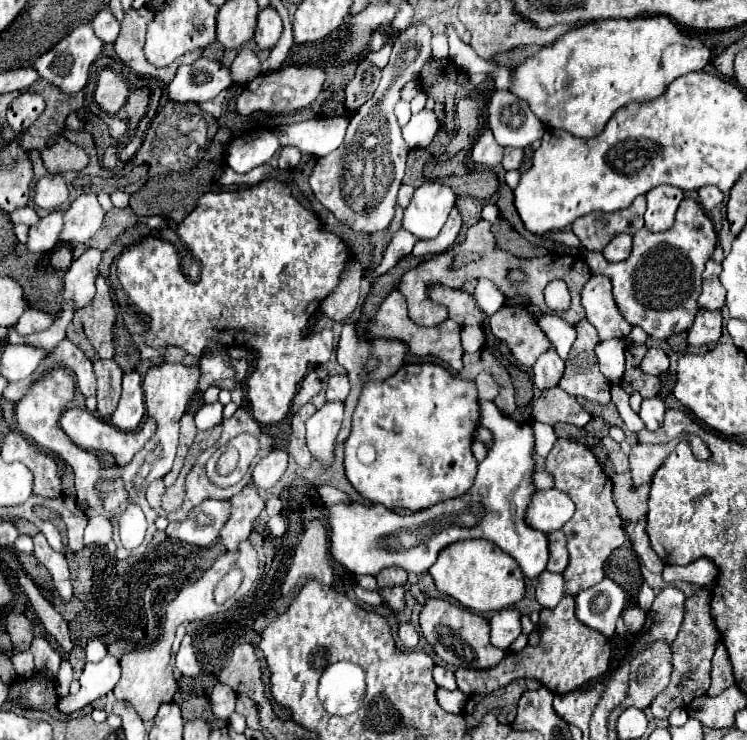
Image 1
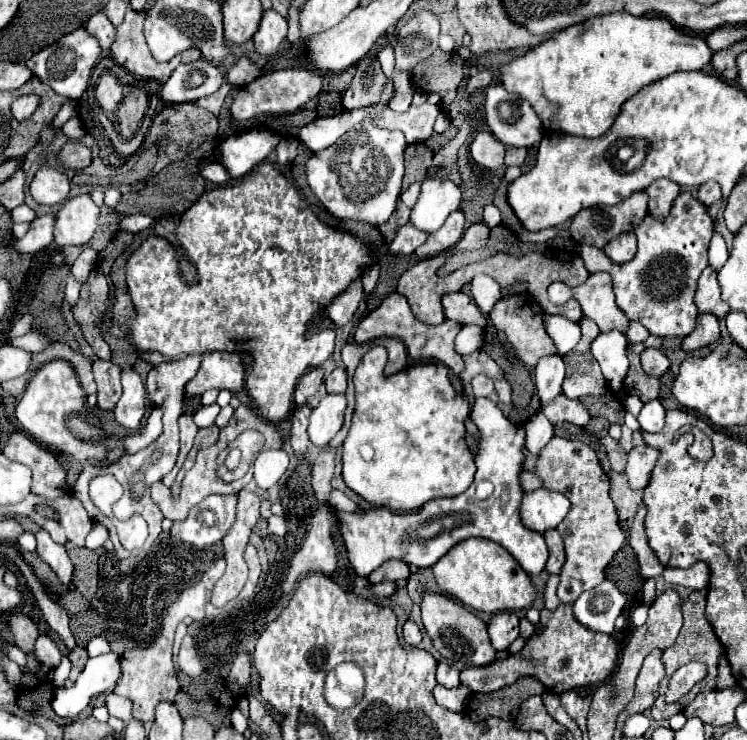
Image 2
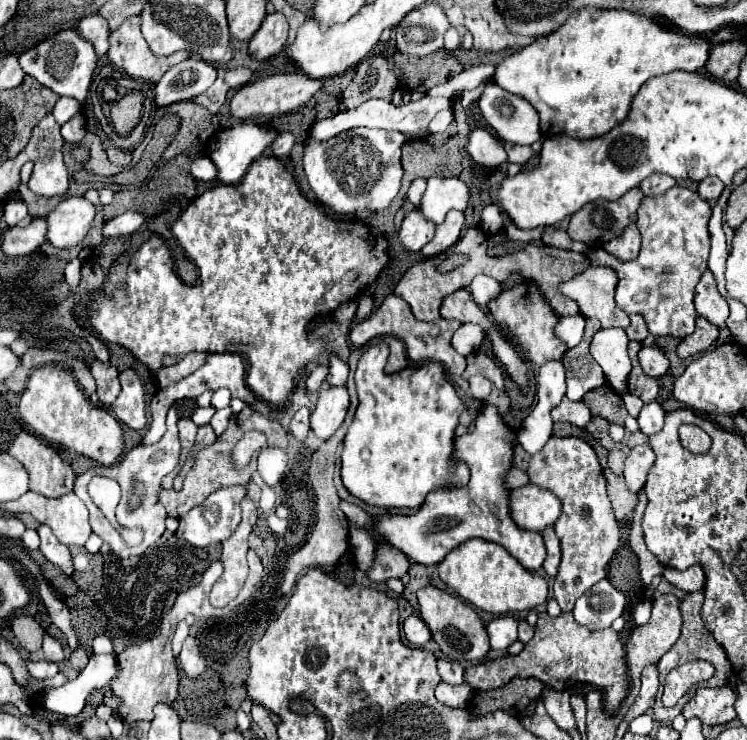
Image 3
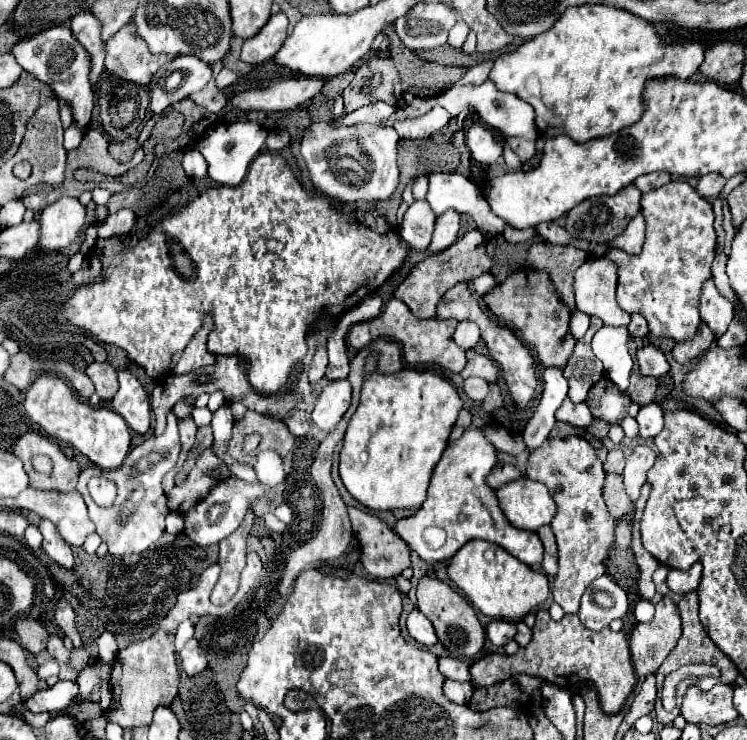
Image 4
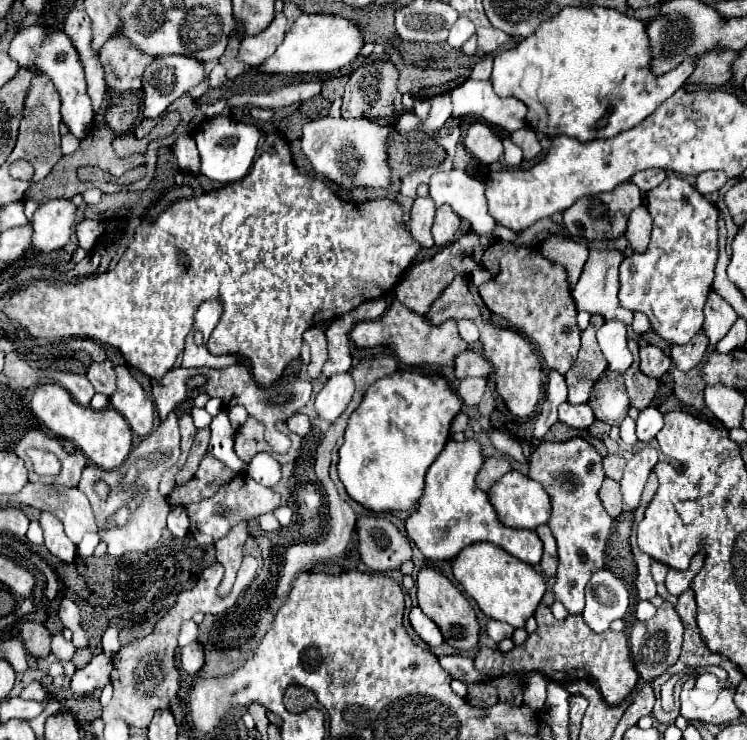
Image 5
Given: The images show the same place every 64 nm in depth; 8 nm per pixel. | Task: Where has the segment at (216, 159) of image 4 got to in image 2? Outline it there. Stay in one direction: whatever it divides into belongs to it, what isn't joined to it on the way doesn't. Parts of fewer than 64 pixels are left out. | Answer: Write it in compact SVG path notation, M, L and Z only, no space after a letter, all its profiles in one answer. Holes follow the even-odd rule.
M252 128L242 134L232 134L224 138L218 146L220 164L228 170L230 178L236 180L250 172L256 164L264 162L278 142L280 136L272 130Z

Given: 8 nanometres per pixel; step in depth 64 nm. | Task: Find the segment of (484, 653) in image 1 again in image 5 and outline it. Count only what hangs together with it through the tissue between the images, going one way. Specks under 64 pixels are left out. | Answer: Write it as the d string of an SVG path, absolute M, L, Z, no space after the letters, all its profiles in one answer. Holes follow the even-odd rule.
M422 568L418 572L416 586L418 586L418 606L422 608L422 612L428 618L432 618L440 626L446 642L452 648L458 648L458 650L476 648L480 626L478 626L478 620L476 620L476 612L470 606L470 602L464 598L464 594L442 572L438 572L434 568Z

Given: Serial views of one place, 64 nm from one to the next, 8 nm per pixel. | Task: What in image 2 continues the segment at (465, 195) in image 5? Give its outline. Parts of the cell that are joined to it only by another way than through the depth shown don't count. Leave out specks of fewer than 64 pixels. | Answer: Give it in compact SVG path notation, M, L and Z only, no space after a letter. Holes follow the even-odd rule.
M427 178L422 182L422 194L412 208L410 220L416 228L432 234L445 222L447 216L459 209L462 189L452 180ZM488 204L488 206L484 208L484 224L486 224L488 228L494 228L500 224L500 212L498 212L498 208L496 208L494 204Z

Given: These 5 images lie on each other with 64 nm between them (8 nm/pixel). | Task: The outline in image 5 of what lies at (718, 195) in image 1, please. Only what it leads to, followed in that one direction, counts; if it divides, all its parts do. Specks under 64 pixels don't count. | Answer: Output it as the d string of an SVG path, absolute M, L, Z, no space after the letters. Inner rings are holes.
M722 170L700 172L700 174L696 176L696 188L698 188L702 194L718 192L726 182L728 182L728 176L726 176Z

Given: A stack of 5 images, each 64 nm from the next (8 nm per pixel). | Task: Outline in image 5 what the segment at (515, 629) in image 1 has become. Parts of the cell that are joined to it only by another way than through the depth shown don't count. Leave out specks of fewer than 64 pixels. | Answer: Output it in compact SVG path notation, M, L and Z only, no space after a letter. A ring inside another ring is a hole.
M490 620L486 632L488 632L488 636L490 636L494 642L500 642L500 640L504 640L504 638L510 638L512 632L514 632L514 628L512 628L510 624L506 624L506 622Z

